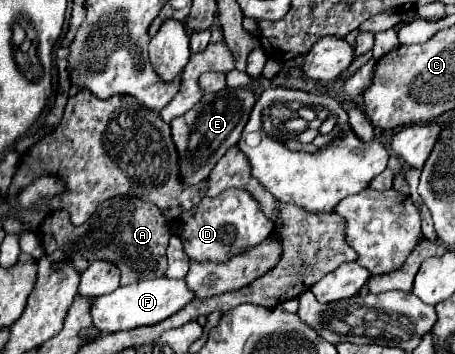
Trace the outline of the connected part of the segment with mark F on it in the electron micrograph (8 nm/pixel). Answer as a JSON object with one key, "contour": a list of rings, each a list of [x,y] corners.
{"contour":[[[162,276],[154,280],[136,282],[132,286],[120,286],[112,294],[94,298],[90,304],[90,316],[96,328],[100,328],[104,334],[110,334],[110,332],[120,332],[120,330],[132,330],[138,326],[158,324],[164,318],[182,310],[190,300],[194,300],[194,292],[186,286],[184,280],[170,280]]]}

